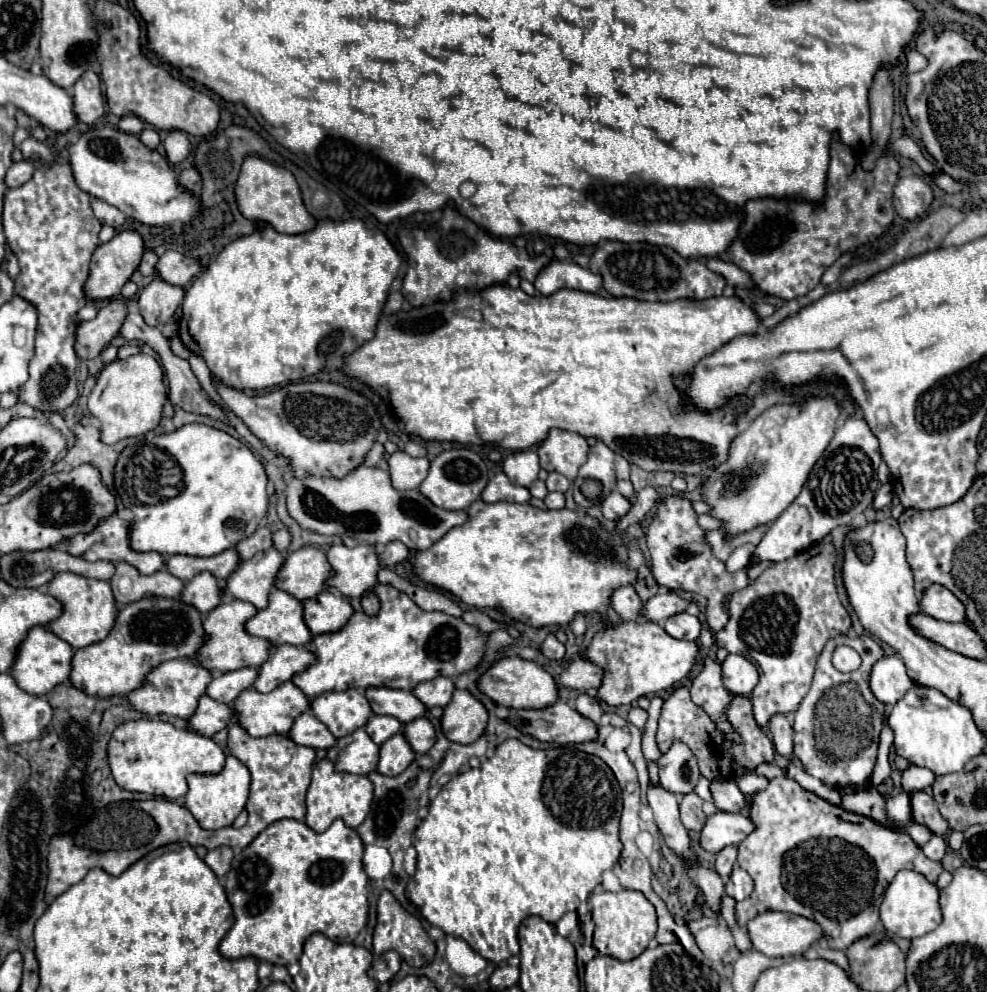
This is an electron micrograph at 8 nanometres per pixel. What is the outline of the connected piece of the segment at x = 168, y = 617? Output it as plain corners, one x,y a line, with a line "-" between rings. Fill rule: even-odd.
162,596
130,602
120,610
106,640
74,652
70,680
76,688
96,698
124,696
142,686
146,674
162,662
174,658
194,658
206,640
208,636
202,628
202,614
194,606

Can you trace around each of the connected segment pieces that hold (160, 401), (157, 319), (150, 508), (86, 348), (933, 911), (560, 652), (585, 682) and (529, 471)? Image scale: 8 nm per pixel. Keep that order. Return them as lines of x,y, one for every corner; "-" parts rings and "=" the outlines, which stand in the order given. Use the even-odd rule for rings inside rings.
140,352
126,360
114,360
104,366
92,394
88,396
88,410
100,422
102,442
114,444
118,440
142,436
154,430
162,418
166,396
164,370
152,356
=
154,278
140,294
138,306
148,326
164,326
172,320
184,298
184,288
172,286
162,278
=
186,424
170,434
150,436
128,446
116,464
114,486
124,506
134,512
130,546
138,552
160,552
162,556
216,556
250,538
268,512
266,472
262,462
246,444
206,424
=
110,300
104,308
98,310
98,316
94,320
82,322
78,326
76,354
80,358
98,358
102,348
108,346
114,336
118,336
126,314
128,308
124,300
=
898,872
890,886
886,888
884,900
880,904
880,922
884,924
886,932
908,940
932,932
942,922
936,884
928,882
918,872
=
548,634
546,636
546,640
540,646
540,650
542,650
542,654
546,658
556,658
556,660
562,660
564,658
564,644
560,644
554,634
=
576,660
566,668
560,676
560,684
566,688
576,688
576,690
590,690
602,686
604,670
592,662
586,660
=
522,450
508,455
503,460
503,471
518,486
529,488
538,478
538,454
534,450

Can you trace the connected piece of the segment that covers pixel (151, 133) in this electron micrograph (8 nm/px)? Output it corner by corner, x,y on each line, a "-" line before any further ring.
144,128
142,134
140,134
140,140
150,148
158,148
158,144
160,144
160,136
154,128

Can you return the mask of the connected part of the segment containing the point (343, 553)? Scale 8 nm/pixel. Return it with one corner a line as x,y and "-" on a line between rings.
338,544
332,546
326,556
336,572
334,578
328,580
328,586
338,588
338,592
350,598
360,598
364,592
374,588
378,570
382,568
376,546
358,544
348,548

